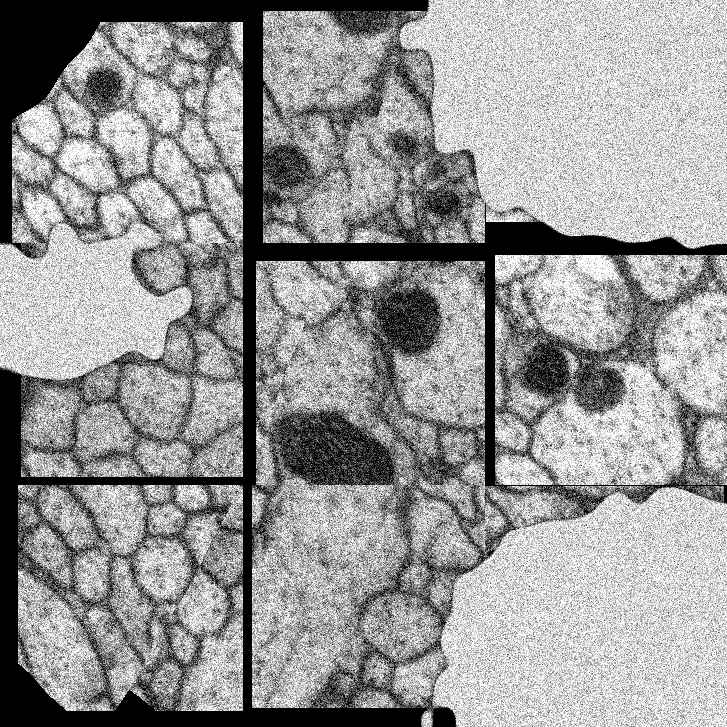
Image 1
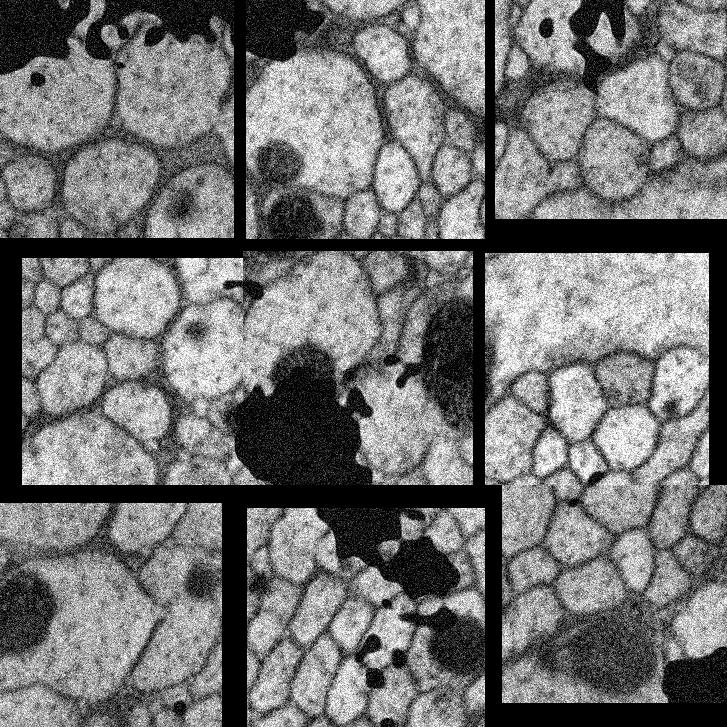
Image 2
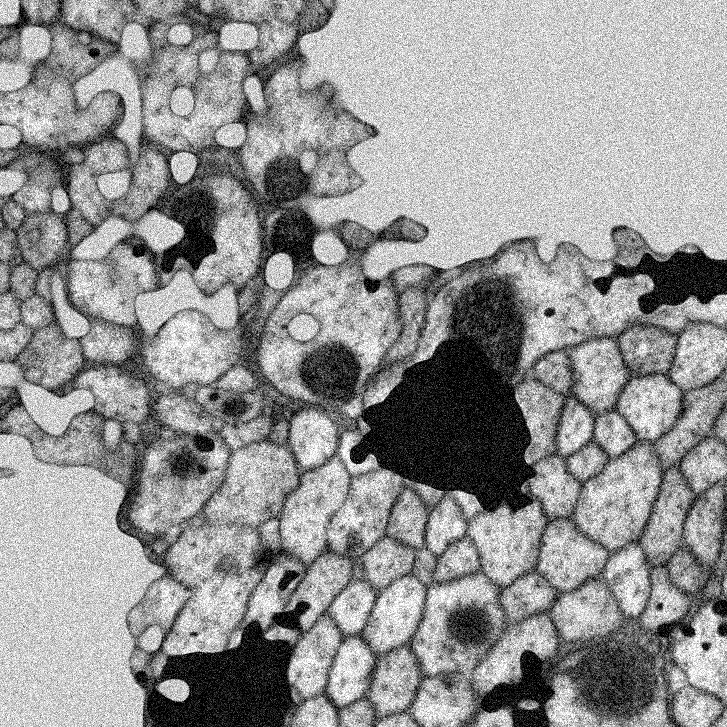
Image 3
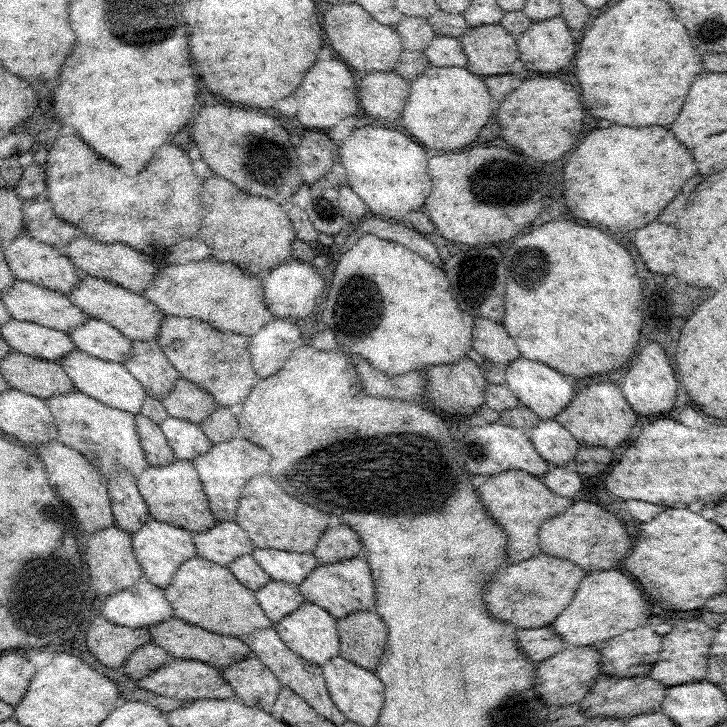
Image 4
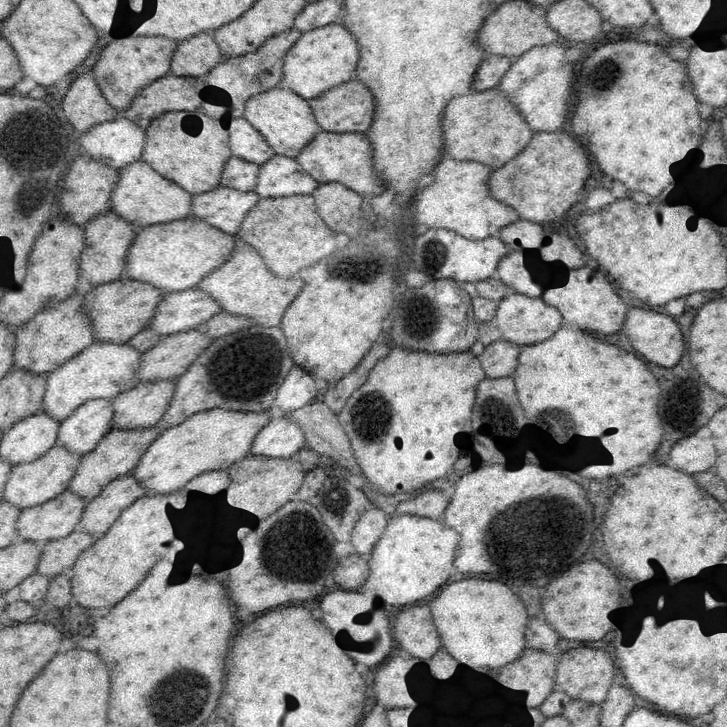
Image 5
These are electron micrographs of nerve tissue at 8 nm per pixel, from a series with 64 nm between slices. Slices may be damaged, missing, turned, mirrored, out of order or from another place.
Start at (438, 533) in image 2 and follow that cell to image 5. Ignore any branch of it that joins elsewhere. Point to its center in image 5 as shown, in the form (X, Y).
(182, 309)

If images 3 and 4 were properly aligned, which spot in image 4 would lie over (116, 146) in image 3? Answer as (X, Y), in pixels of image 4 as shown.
(574, 120)

